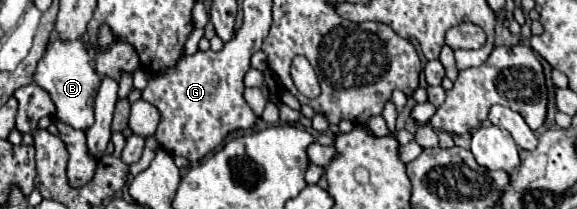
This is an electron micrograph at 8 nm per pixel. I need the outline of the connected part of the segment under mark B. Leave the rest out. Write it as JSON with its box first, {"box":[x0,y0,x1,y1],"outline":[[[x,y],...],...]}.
{"box":[33,38,101,130],"outline":[[[55,38],[47,46],[43,58],[39,60],[33,80],[37,86],[41,86],[51,96],[51,100],[55,104],[55,116],[61,122],[73,126],[75,130],[91,128],[93,102],[95,102],[95,92],[101,84],[101,76],[97,74],[93,62],[91,62],[91,50],[83,42],[83,38],[79,38],[79,40]]]}

